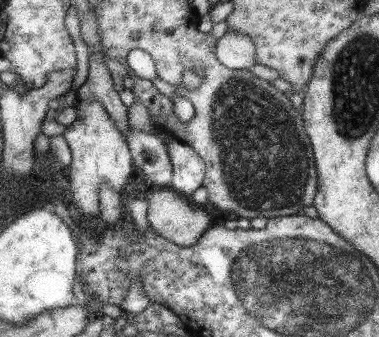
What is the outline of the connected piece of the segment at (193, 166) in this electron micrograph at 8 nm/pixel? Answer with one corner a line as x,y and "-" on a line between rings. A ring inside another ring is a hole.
168,133
168,139
164,144
168,146
166,150
173,165
173,178
169,187
190,198
198,187
202,187
202,181
205,179
205,161
193,147
172,133

